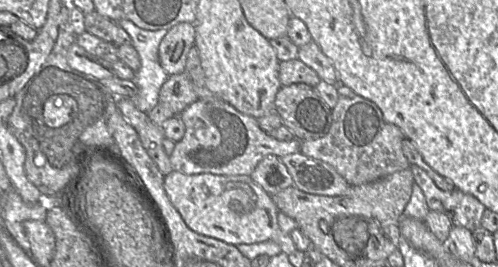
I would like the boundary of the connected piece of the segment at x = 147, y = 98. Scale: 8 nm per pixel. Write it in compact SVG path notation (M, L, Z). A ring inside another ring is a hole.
M121 20L119 25L130 35L132 46L140 58L140 68L133 79L138 92L130 100L147 114L158 104L160 89L169 77L159 62L159 45L168 30L141 29L129 20Z

